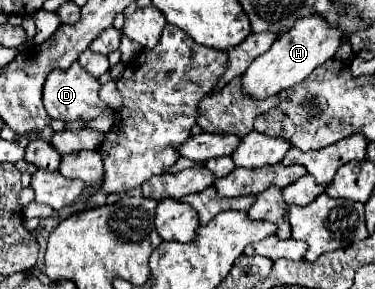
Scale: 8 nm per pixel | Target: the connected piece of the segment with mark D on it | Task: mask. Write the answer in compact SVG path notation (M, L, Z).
M72 63L72 67L68 71L52 71L46 77L44 97L42 97L44 107L50 115L50 119L60 119L64 123L78 121L78 119L92 121L106 109L106 103L98 97L100 87L102 85L98 83L98 79L94 75L88 75L88 71L84 71L84 67L80 67L80 63Z

